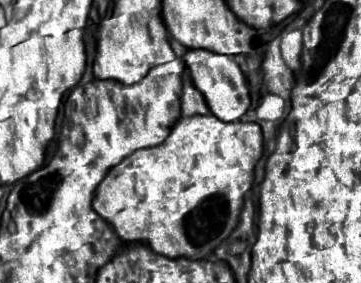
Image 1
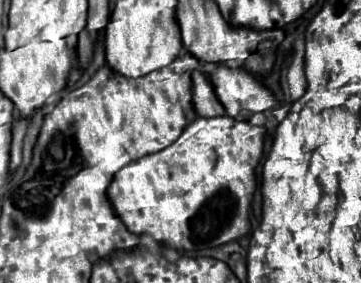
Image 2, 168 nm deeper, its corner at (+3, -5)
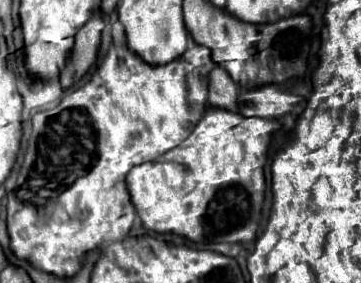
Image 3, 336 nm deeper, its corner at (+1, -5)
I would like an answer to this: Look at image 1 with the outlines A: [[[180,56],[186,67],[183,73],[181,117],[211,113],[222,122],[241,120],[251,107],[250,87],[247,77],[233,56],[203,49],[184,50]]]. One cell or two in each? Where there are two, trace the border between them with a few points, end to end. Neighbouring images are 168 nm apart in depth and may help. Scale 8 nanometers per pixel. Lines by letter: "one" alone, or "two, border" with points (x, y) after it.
A: two, border (186, 70), (190, 75), (193, 85), (203, 96), (210, 112)

